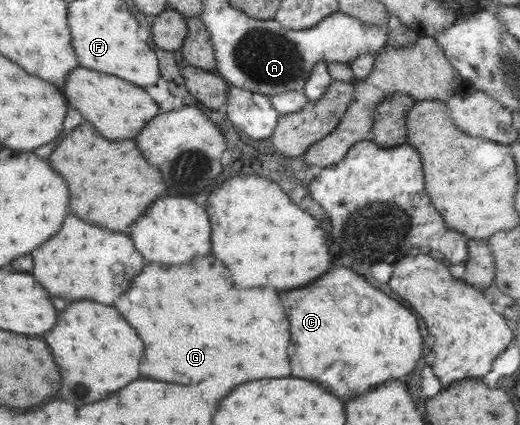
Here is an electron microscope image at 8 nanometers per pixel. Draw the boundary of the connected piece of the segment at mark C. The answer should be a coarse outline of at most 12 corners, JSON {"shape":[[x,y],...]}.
{"shape":[[337,267],[281,291],[291,377],[349,401],[413,371],[415,315]]}

